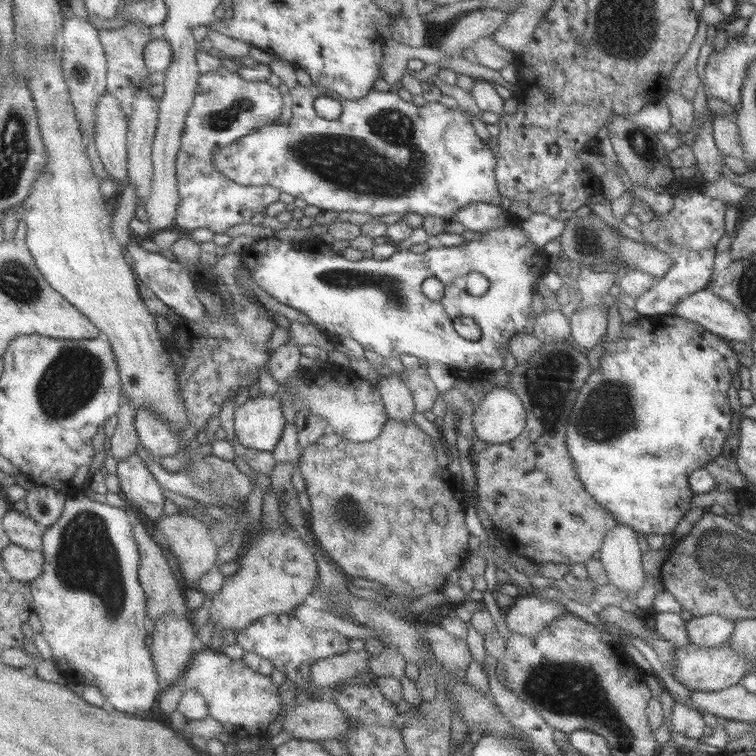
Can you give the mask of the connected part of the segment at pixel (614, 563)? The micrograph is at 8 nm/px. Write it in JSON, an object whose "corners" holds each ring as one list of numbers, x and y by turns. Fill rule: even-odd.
{"corners":[[617,523,605,537,600,562,608,574,608,581,625,590,632,600,646,580,641,556,636,531,627,524]]}

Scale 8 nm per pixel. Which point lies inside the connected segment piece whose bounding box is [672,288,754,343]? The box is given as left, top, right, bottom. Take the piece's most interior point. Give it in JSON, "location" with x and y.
{"location":[704,307]}

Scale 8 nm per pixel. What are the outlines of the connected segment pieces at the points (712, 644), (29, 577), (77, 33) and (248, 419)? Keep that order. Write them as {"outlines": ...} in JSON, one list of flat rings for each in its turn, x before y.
{"outlines":[[[716,614,692,617,686,622,689,642,700,648,721,648,732,634,735,621]],[[13,542,3,553,8,570,21,581,31,583,42,577,47,569,44,551,30,550]],[[74,15,66,19,64,26,65,47,62,51,63,71,70,87,73,102,76,105,79,119,82,122,85,138,93,137,97,144,97,106,109,90,109,58,102,44,101,30,89,19]],[[260,395,236,408,235,437,248,448,274,452,287,423,279,397]]]}

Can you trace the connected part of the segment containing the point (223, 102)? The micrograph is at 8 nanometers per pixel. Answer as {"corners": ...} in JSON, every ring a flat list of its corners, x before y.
{"corners":[[220,67,217,71,204,73,201,77,200,88,195,98,194,108,190,111,183,136,183,145,178,155,178,178,182,200,177,222,179,228,193,232,199,229,210,229,216,233,226,233,239,224,251,223,256,214,266,213,268,206,282,200,283,190,276,186,246,186,230,178,224,171,217,168,219,150,228,148,241,138,256,132,260,127,279,123,284,110,286,98,280,88,268,84,267,81,251,82,244,80,238,72,230,72,228,68]]}

